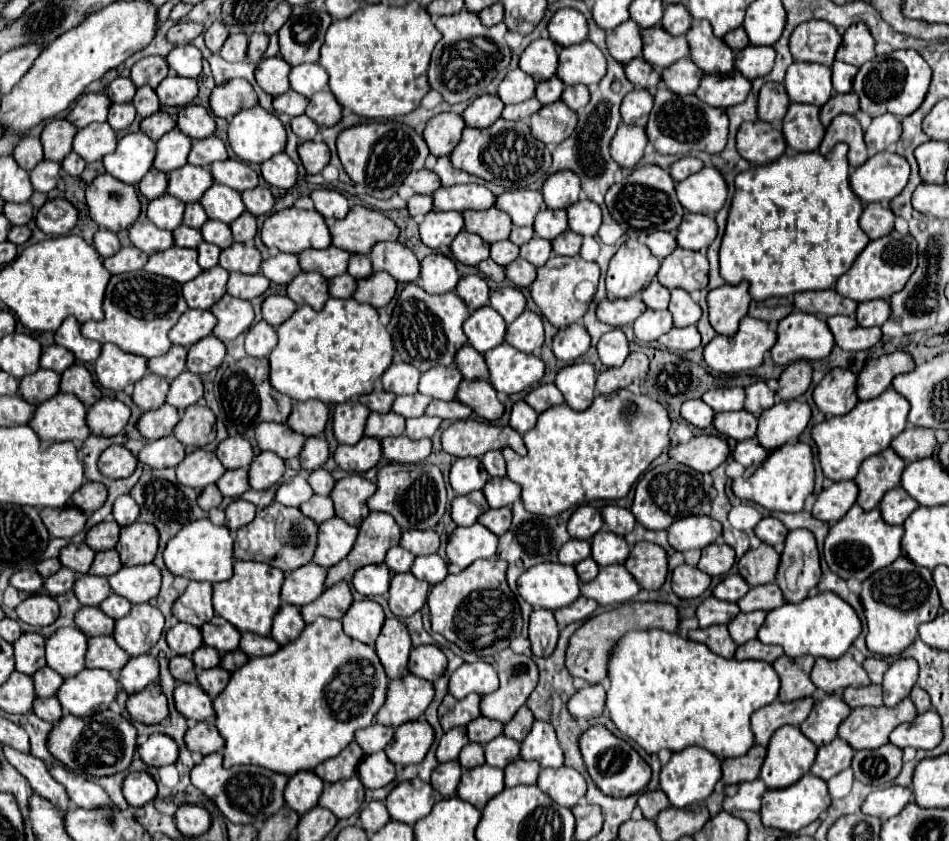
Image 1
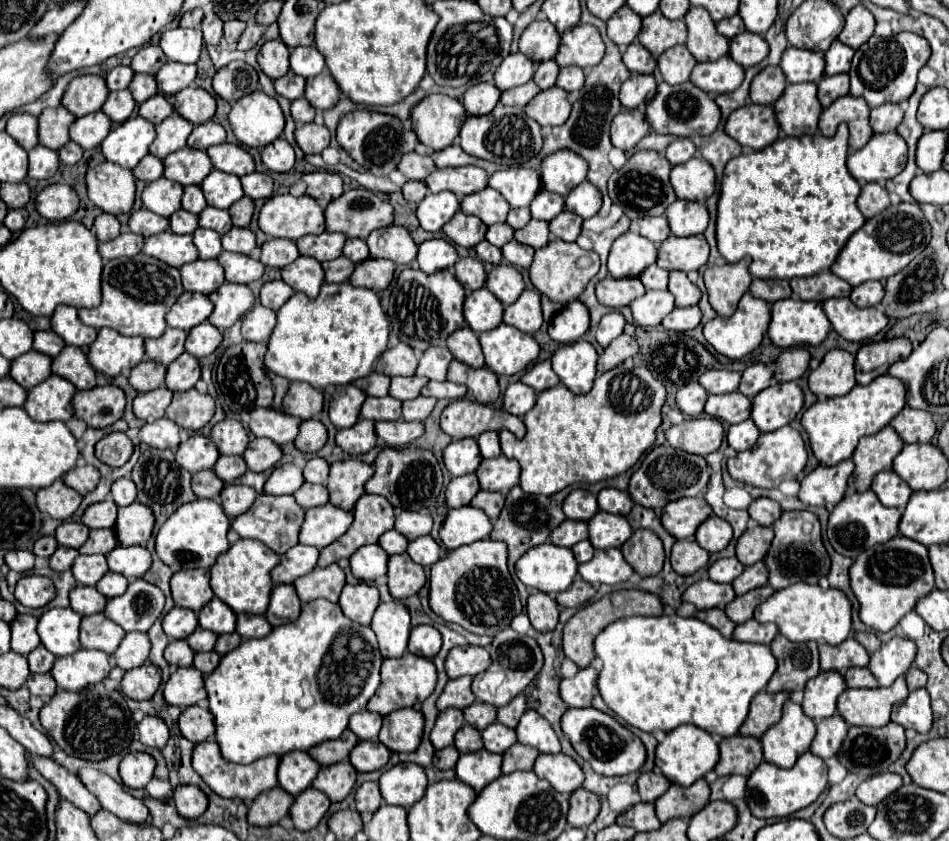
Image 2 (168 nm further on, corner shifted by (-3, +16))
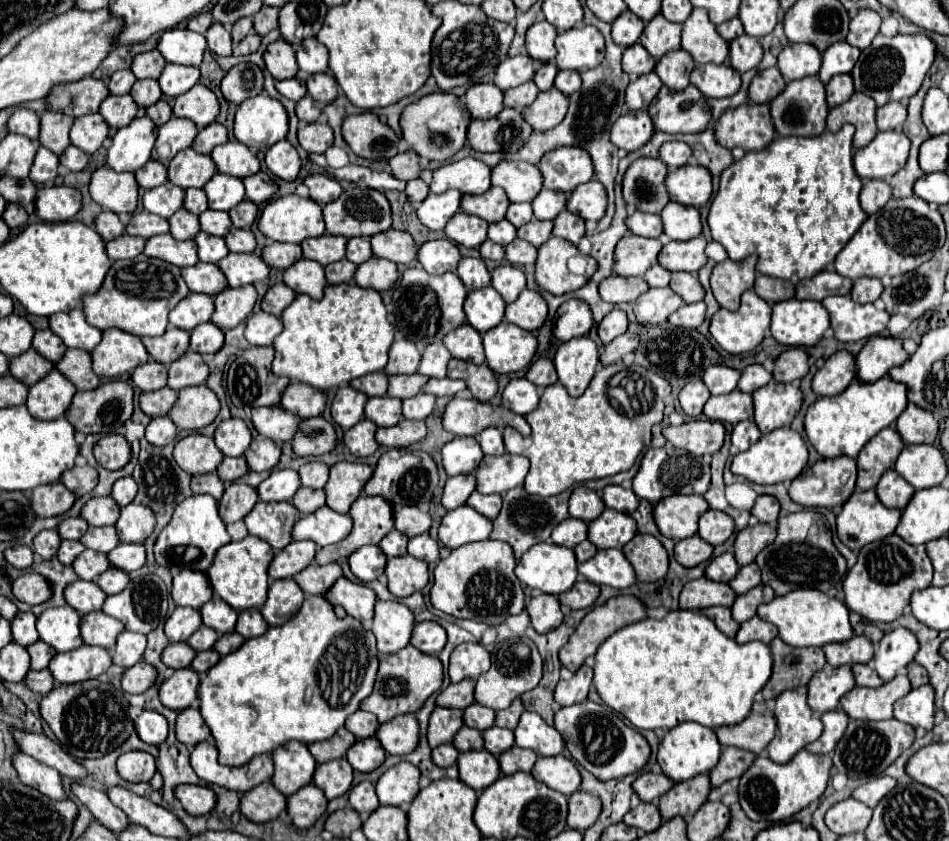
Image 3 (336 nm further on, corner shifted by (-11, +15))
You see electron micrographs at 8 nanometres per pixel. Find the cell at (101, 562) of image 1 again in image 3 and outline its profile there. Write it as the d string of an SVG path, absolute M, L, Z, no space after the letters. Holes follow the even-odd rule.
M89 527L87 533L81 537L81 543L87 549L99 551L99 553L109 553L119 545L119 537L115 527Z

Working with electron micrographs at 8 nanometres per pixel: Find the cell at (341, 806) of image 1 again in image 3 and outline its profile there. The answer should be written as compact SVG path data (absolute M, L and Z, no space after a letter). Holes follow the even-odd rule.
M345 759L321 763L313 773L313 783L319 789L323 789L327 799L345 795L351 789L351 781L353 781L353 769L351 765L347 765Z

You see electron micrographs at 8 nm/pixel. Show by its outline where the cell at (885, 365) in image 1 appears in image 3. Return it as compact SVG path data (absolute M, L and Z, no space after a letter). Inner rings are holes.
M875 335L871 337L861 353L857 355L857 379L865 383L875 383L891 367L903 365L909 359L909 355L903 349L903 341L897 337L883 337Z

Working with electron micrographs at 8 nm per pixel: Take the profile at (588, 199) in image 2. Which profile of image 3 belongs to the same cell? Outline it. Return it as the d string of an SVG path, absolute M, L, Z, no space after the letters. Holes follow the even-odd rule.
M595 179L579 185L567 199L567 209L589 221L599 221L605 215L605 207L607 207L607 193L603 185L599 185L599 181Z

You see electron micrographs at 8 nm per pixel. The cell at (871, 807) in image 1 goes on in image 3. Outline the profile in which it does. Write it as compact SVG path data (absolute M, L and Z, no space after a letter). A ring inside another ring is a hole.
M877 777L877 779L871 779L869 783L857 787L851 797L853 799L859 799L861 803L869 805L871 809L897 785L897 781L893 777Z

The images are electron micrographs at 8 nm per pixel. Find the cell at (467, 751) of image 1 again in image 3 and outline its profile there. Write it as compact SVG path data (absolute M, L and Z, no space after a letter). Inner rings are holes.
M461 727L455 737L453 737L453 745L457 751L479 751L483 749L483 737L481 737L481 731L477 729L471 729L471 727Z

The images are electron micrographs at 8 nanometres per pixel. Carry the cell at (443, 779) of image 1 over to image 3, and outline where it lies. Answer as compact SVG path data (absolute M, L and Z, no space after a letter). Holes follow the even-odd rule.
M447 743L447 745L435 747L431 757L433 757L433 763L437 767L451 767L451 765L455 765L455 761L459 757L459 751L455 751L455 747L451 743Z

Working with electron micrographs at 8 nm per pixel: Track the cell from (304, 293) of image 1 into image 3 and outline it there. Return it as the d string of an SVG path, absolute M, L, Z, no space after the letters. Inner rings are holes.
M299 259L295 265L283 271L283 281L295 293L305 293L311 299L321 299L325 289L325 271L317 261Z

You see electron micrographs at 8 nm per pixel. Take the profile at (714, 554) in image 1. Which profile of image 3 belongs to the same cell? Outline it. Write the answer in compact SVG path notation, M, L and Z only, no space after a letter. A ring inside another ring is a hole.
M707 509L699 519L699 537L711 545L721 545L733 533L733 519L721 511Z

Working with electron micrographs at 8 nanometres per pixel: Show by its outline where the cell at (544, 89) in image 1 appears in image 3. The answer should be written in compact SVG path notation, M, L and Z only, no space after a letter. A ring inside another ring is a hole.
M543 63L543 65L537 69L537 73L533 75L533 83L539 87L539 91L547 91L547 89L553 87L555 75L557 75L555 63Z

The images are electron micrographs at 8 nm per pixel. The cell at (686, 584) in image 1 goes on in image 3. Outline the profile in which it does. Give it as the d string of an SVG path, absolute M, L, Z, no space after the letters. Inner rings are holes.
M693 535L689 539L681 539L675 543L673 557L683 567L695 567L699 563L709 561L711 553L713 553L713 547L707 541L703 541L699 535Z

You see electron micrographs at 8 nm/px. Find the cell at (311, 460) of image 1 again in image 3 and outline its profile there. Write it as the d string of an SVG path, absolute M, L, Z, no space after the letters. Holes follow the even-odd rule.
M323 417L303 419L299 423L295 437L291 439L291 447L297 457L321 457L325 453L331 453L335 445L337 445L335 429Z

